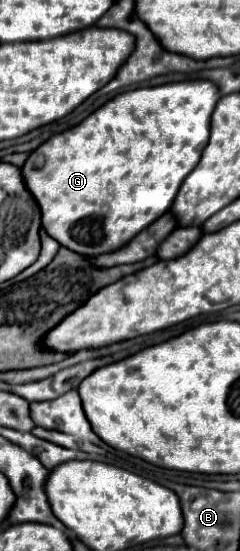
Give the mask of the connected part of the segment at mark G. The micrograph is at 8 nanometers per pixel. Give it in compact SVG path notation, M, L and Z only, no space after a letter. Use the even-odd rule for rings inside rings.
M208 79L142 87L110 99L80 125L66 129L36 151L24 163L24 179L42 209L44 229L64 247L80 255L98 257L112 253L164 215L188 173L198 165L210 139L210 115L220 99L220 89Z

